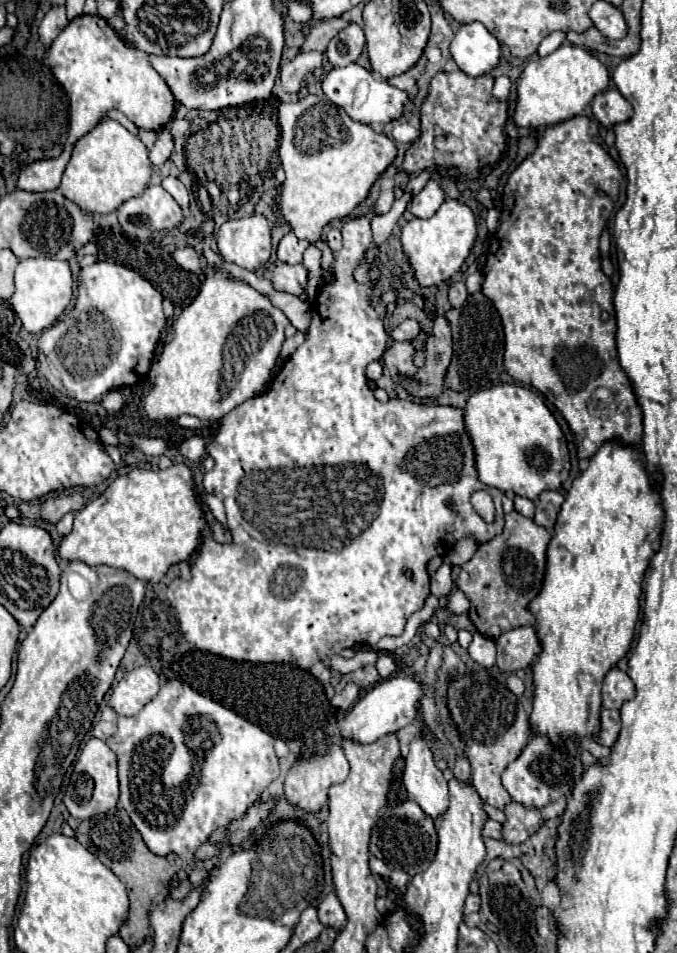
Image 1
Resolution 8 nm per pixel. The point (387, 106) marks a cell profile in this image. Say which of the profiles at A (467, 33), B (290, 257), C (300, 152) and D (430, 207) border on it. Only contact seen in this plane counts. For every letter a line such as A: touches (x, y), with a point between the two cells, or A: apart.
A: apart
B: apart
C: touches (344, 110)
D: apart

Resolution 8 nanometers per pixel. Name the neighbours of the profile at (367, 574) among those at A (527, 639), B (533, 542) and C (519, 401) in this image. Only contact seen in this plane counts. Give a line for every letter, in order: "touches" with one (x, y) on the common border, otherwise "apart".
A: apart
B: touches (498, 534)
C: touches (475, 457)

